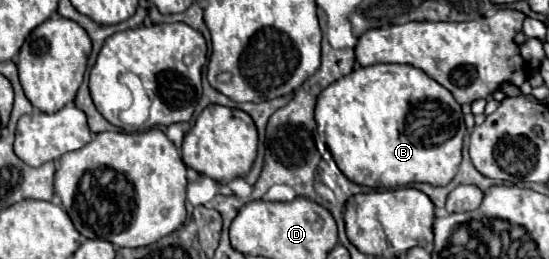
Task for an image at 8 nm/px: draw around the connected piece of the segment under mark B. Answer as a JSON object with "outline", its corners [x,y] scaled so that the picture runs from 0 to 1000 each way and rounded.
{"outline":[[[678,251],[678,259],[648,259],[638,290],[627,290],[623,305],[601,320],[576,390],[576,475],[577,498],[590,498],[594,514],[594,560],[612,622],[612,637],[619,645],[619,660],[652,714],[667,714],[678,730],[718,730],[718,722],[736,722],[747,707],[783,707],[783,714],[816,714],[831,660],[834,637],[842,622],[842,537],[849,521],[849,483],[845,483],[845,436],[838,421],[838,398],[831,398],[831,382],[823,375],[823,359],[798,328],[787,297],[780,297],[776,282],[769,282],[765,266],[750,259],[750,251]]]}

